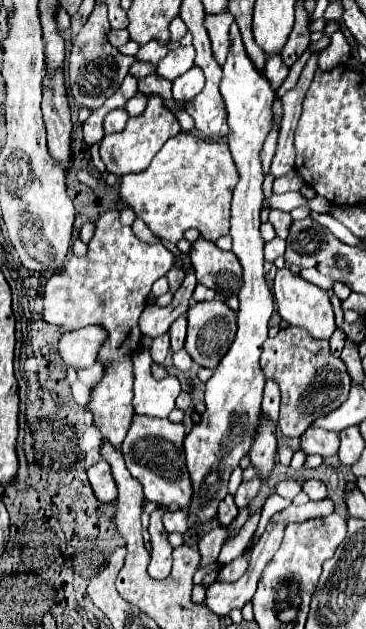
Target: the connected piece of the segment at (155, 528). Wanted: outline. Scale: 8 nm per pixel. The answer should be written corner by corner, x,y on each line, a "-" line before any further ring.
160,505
150,513
150,541
152,541
152,559
148,565
148,573
154,579
166,579
172,569
172,547
168,543
168,533
164,531
162,517
168,513
168,507

